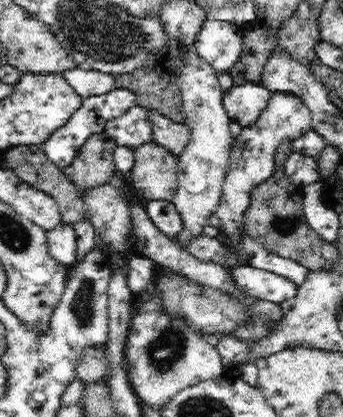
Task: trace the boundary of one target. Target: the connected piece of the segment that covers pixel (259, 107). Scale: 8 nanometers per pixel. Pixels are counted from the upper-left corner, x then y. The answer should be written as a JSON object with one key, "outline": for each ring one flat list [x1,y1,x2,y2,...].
{"outline":[[246,82,225,90,223,102,228,110,229,120,237,120,243,127,253,124,267,108,273,91,260,82]]}

